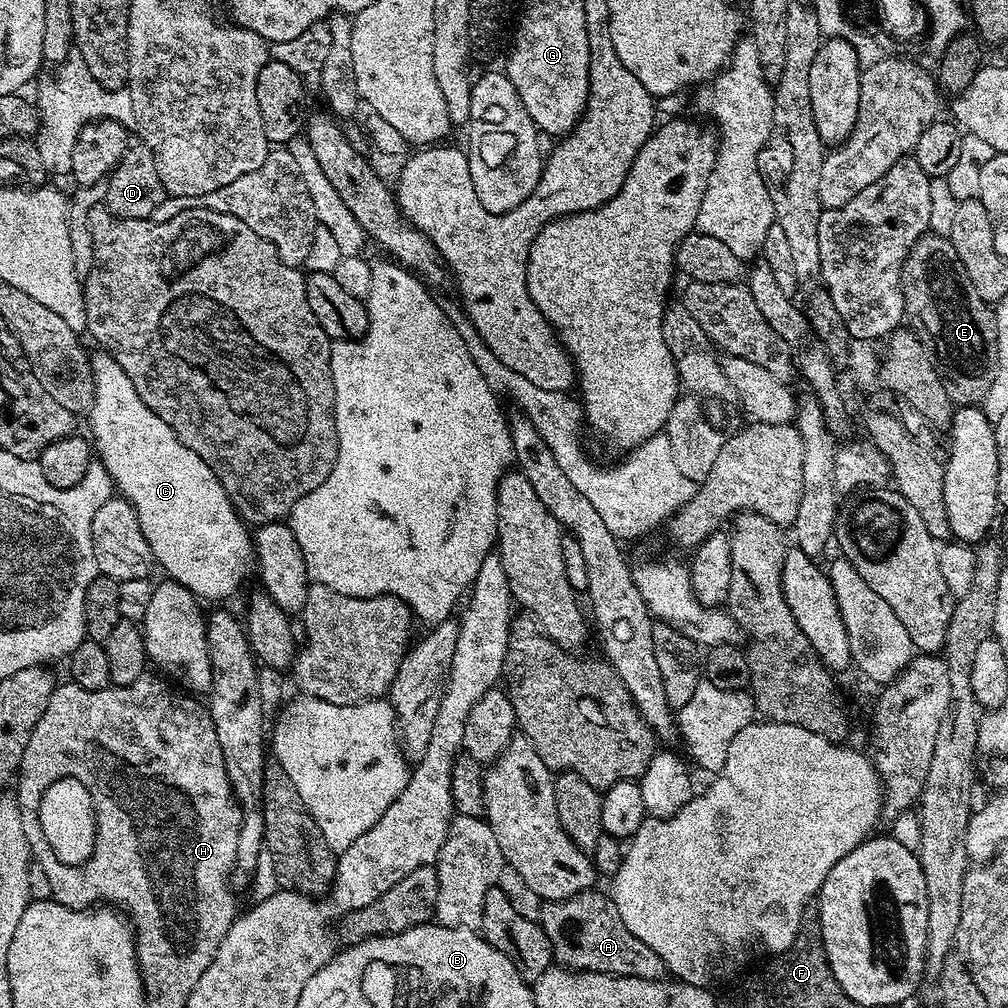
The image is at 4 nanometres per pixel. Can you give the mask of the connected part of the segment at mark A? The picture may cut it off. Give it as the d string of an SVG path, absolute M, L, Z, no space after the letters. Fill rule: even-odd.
M597 890L580 892L565 900L550 900L541 907L539 923L544 927L546 938L550 938L553 961L559 967L574 972L606 972L610 976L641 976L647 980L658 980L665 975L662 958L626 930L618 906L614 906L611 895L604 896Z

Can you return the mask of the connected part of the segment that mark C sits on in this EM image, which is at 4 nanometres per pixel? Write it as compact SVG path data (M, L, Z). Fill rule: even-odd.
M103 350L97 351L97 353L97 356L95 353L91 357L94 394L92 395L92 406L86 413L86 419L88 419L88 428L92 431L90 440L94 445L94 452L98 457L99 463L103 464L106 471L108 471L115 491L123 496L125 500L128 500L130 506L134 506L134 510L138 514L138 522L142 526L142 534L146 534L146 542L150 542L152 558L158 565L159 571L161 568L164 571L163 575L167 579L186 586L186 590L190 590L195 594L196 599L201 602L207 602L207 600L220 600L216 602L224 602L227 596L232 596L239 590L240 583L251 572L253 575L254 565L257 563L256 545L249 525L240 519L239 512L233 506L232 499L226 494L222 482L218 482L214 470L210 470L210 466L206 466L206 462L202 462L202 458L198 458L198 454L194 454L194 450L190 450L190 446L182 446L178 434L174 434L174 430L170 430L170 426L166 426L166 422L162 422L162 418L158 418L158 414L154 414L154 410L150 410L150 406L146 406L146 402L142 402L142 398L138 398L138 390L134 390L134 382L130 382L130 378L126 378L126 372L118 366L116 359Z

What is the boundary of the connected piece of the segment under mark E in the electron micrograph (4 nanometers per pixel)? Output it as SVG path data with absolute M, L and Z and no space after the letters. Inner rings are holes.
M925 234L910 246L902 266L906 324L935 360L953 405L976 406L984 401L996 377L996 313L993 305L978 298L951 239L932 235Z

